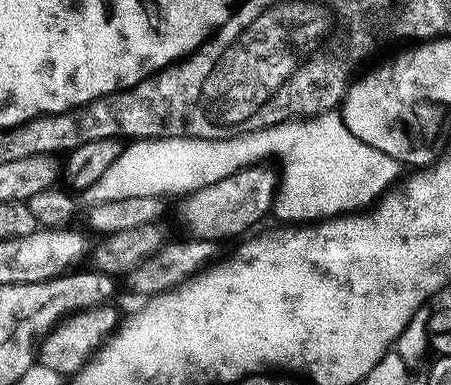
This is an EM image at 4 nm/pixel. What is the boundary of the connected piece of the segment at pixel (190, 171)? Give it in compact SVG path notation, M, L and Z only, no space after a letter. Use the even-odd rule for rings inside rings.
M328 112L229 138L144 138L132 141L124 145L121 156L113 160L110 168L101 172L101 180L85 191L85 198L94 204L105 200L129 200L129 196L157 199L162 199L163 194L186 196L217 180L225 180L239 170L266 163L266 158L279 161L273 214L283 224L310 224L362 211L396 185L401 171L397 160L365 144L365 140L357 140L343 123L342 113Z

